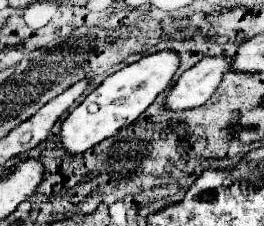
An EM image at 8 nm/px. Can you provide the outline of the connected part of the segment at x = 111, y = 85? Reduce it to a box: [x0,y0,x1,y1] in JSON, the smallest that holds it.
[62,50,180,154]

